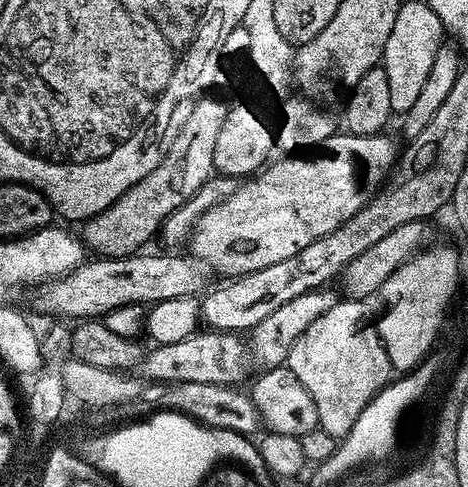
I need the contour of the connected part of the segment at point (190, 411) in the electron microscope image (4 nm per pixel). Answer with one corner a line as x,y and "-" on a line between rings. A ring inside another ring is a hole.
181,382
156,388
149,388
144,394
142,407
149,410
180,412
210,428
233,430
237,434
251,438
260,431
259,411
250,395
239,386
229,384
210,384
209,382
-
256,431
256,432
255,432
-
255,432
255,433
254,433

